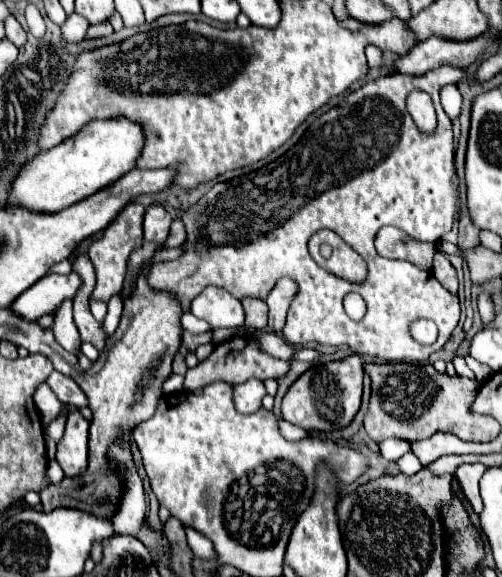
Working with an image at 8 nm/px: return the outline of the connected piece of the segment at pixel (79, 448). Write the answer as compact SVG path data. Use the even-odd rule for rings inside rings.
M72 410L66 418L66 430L58 442L56 460L64 470L64 476L80 476L88 466L88 420Z

